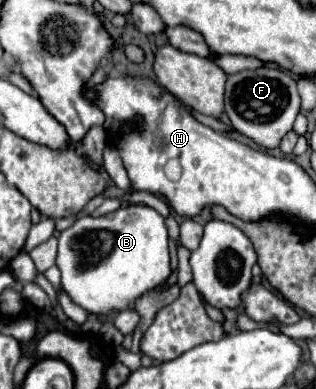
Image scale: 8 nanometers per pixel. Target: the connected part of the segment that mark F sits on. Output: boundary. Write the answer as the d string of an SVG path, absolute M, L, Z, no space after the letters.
M263 66L229 76L225 88L225 114L229 116L233 128L255 140L259 146L277 148L281 138L293 128L295 116L299 114L299 94L295 78L279 68Z

